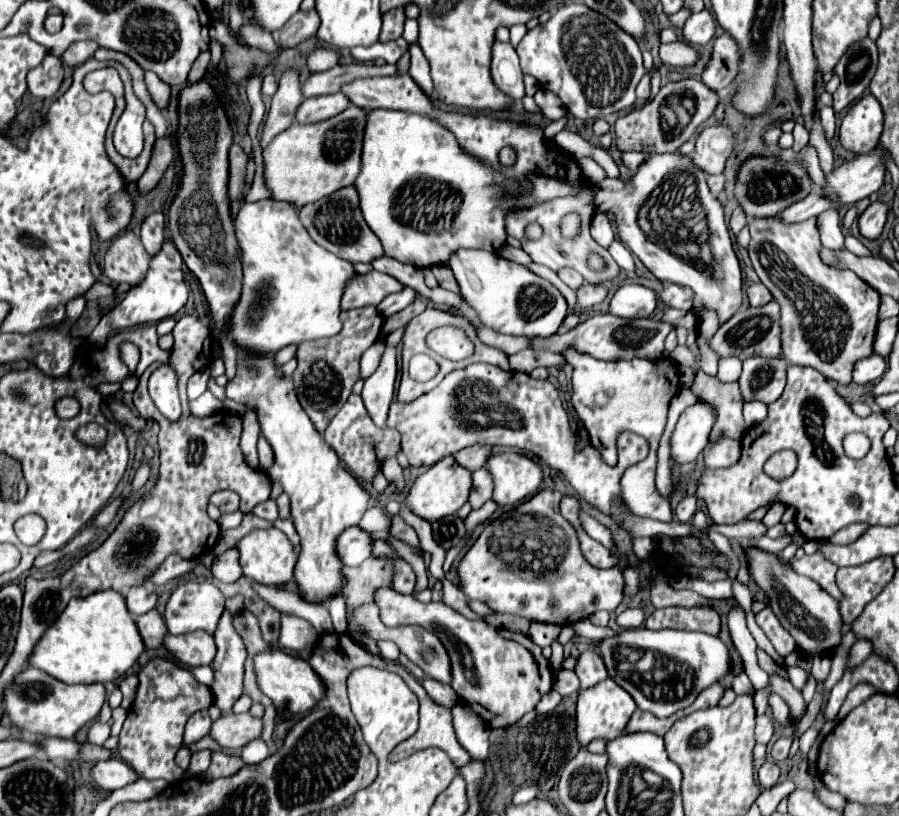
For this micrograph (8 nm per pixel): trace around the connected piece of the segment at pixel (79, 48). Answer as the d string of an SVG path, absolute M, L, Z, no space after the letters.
M91 40L78 41L70 44L70 48L62 54L62 60L66 64L82 64L86 58L90 58L94 54L94 50L99 48L96 42Z

